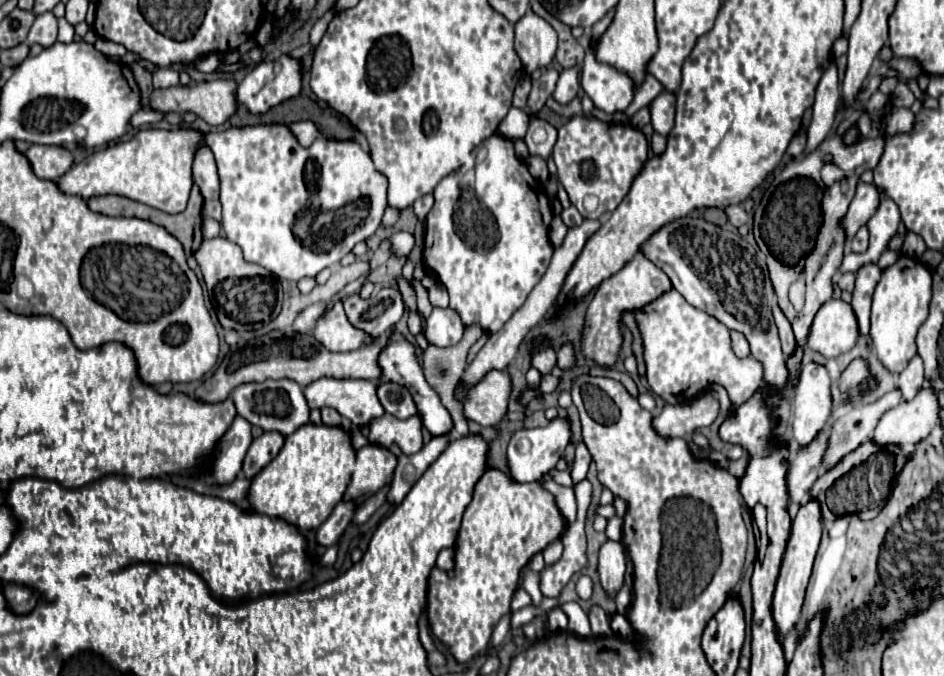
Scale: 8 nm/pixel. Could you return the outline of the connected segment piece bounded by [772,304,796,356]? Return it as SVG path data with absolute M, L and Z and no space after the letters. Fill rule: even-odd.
M774 304L772 306L772 314L774 314L774 322L776 322L776 328L778 328L778 336L780 336L780 342L782 342L782 352L786 356L790 356L796 348L796 340L794 340L794 334L792 334L792 328L790 328L790 322L786 320L786 316L782 314L782 310Z

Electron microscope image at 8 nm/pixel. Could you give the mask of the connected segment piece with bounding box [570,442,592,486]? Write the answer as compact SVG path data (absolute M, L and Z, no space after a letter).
M580 442L580 444L576 446L576 456L574 456L574 462L572 462L572 472L570 472L570 476L572 476L572 484L574 484L574 486L580 484L580 482L586 478L590 460L592 460L592 458L590 458L588 448L584 446L584 442Z

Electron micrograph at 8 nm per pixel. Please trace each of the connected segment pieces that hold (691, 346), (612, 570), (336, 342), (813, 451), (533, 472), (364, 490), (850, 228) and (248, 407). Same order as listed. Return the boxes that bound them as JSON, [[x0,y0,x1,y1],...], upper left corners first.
[[634,288,764,406],[598,540,626,596],[314,302,376,352],[788,424,830,508],[508,418,572,482],[344,444,396,502],[840,182,880,240],[230,380,308,436]]

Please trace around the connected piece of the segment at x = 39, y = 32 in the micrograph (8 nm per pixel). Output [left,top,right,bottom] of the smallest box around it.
[28,12,58,48]

